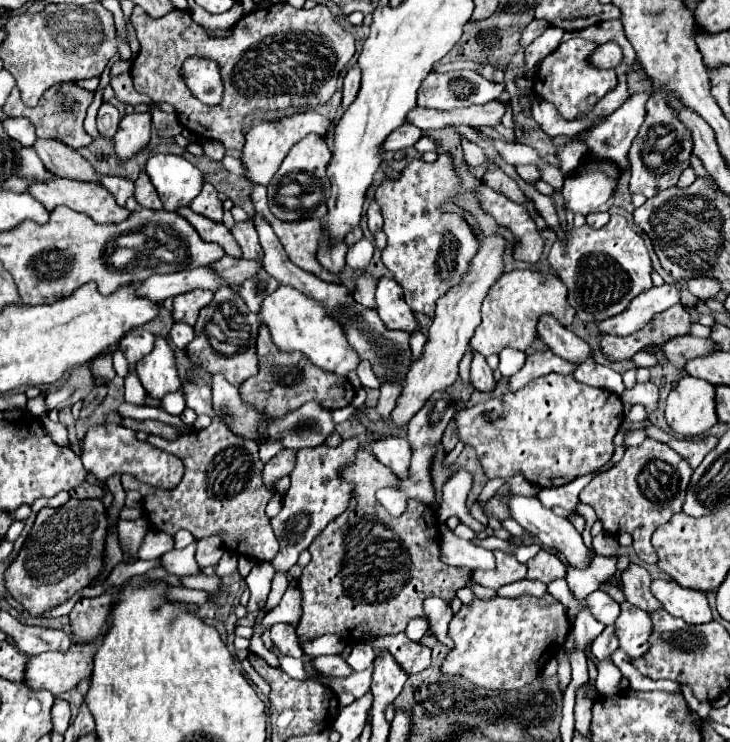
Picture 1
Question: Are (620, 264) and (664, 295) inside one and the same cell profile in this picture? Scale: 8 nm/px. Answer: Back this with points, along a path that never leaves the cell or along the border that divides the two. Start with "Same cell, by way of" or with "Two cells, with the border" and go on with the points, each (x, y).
Two cells, with the border (604, 320), (615, 317), (617, 314), (622, 314), (630, 306), (633, 298), (639, 297), (639, 294), (643, 294), (643, 292), (647, 292), (652, 286)

